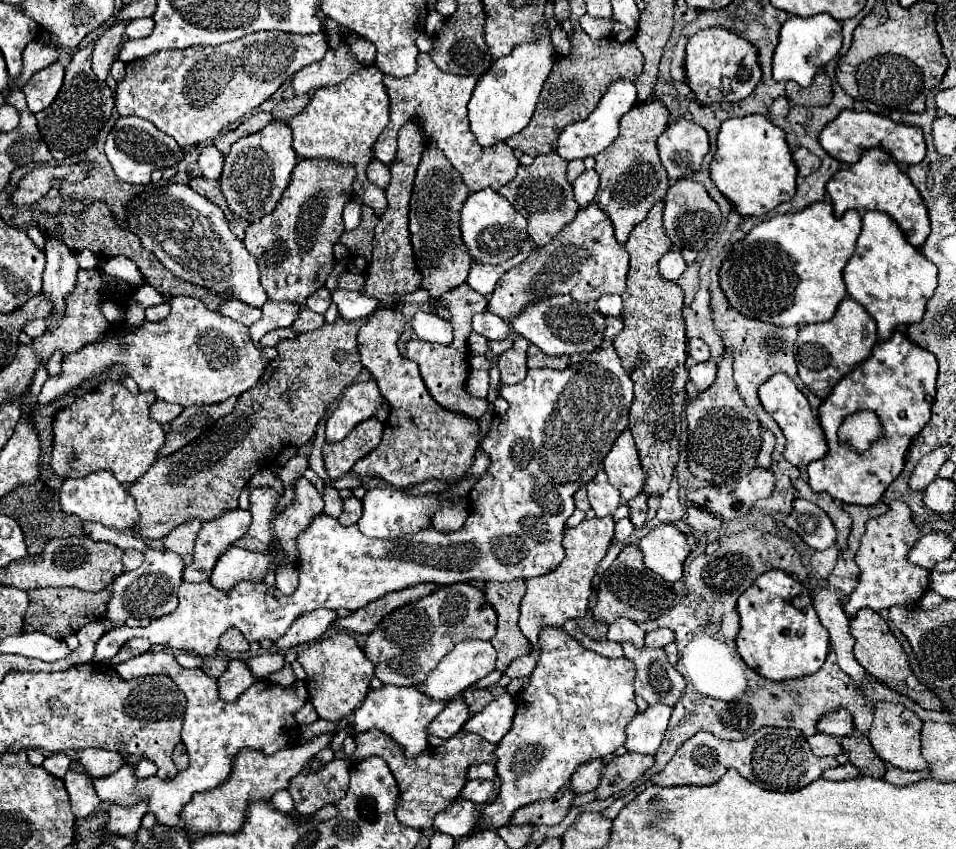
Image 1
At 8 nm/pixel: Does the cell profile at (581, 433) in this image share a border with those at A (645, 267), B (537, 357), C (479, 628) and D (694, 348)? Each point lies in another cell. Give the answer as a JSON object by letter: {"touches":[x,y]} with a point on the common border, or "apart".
{"A":{"touches":[627,375]},"B":{"touches":[549,367]},"C":{"touches":[453,583]},"D":"apart"}

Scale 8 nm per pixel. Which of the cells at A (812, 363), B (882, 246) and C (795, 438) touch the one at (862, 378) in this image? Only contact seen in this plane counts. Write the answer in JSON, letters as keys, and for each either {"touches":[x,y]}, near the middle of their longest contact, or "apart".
{"A":{"touches":[851,368]},"B":{"touches":[889,338]},"C":{"touches":[825,439]}}

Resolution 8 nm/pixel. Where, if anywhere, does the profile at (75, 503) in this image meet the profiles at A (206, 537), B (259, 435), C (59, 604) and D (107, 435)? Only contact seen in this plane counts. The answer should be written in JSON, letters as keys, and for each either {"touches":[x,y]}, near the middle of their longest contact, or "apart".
{"A":"apart","B":{"touches":[136,508]},"C":"apart","D":{"touches":[100,470]}}

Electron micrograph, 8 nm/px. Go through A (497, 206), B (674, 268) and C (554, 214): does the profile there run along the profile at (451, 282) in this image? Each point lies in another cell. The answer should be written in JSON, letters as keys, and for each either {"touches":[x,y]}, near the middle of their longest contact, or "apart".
{"A":{"touches":[461,230]},"B":"apart","C":"apart"}

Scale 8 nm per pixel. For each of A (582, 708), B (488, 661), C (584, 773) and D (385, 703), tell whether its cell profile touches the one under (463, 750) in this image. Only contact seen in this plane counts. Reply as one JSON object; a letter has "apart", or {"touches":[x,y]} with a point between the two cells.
{"A":{"touches":[495,754]},"B":"apart","C":"apart","D":{"touches":[394,741]}}

